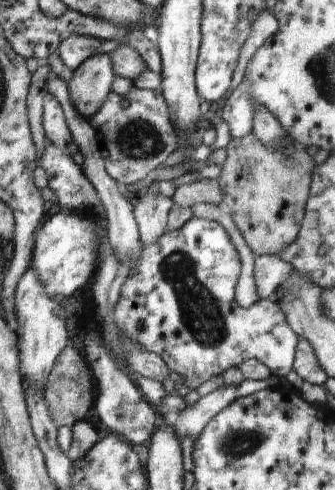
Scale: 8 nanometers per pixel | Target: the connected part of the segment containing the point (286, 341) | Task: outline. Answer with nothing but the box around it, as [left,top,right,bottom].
[113,216,300,391]

